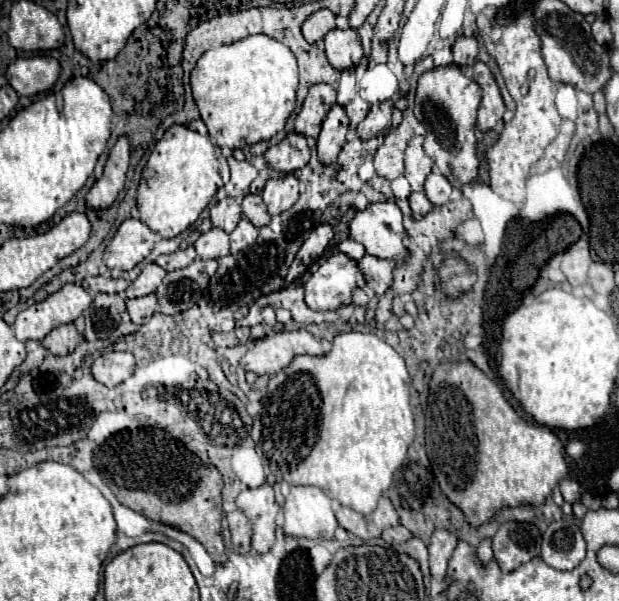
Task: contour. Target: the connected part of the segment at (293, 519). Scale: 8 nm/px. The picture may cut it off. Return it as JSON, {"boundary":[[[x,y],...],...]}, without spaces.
{"boundary":[[[291,486],[283,512],[283,530],[289,536],[333,540],[335,530],[339,528],[331,498],[315,486]]]}

